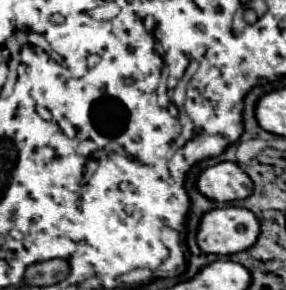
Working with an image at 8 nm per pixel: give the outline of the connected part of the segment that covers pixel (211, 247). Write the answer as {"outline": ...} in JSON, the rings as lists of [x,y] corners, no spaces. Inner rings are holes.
{"outline":[[[222,207],[206,213],[198,229],[198,245],[204,253],[232,255],[256,243],[258,217],[244,207]]]}

